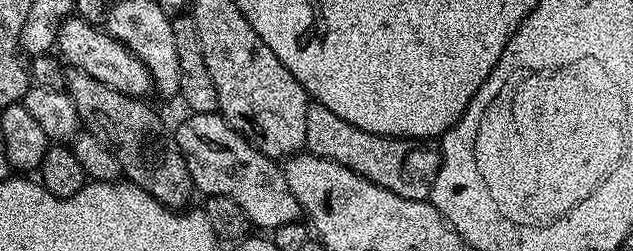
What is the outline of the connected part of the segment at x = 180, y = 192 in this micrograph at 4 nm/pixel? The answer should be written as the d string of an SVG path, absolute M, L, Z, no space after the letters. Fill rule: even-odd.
M74 69L67 71L66 92L76 103L81 123L112 147L127 181L154 196L164 206L184 208L191 203L188 201L194 195L194 187L186 160L173 131L164 127L163 120L147 106L147 101L131 98L114 88L106 88L106 84L94 80L94 76L86 76L86 72Z

